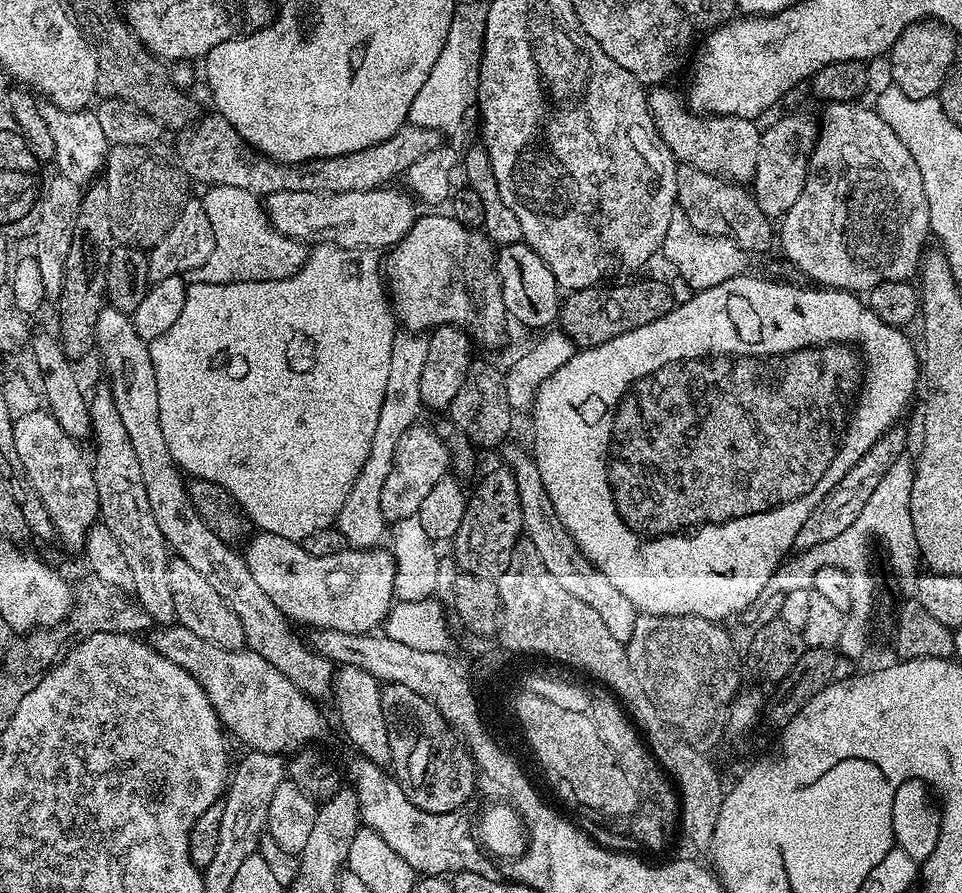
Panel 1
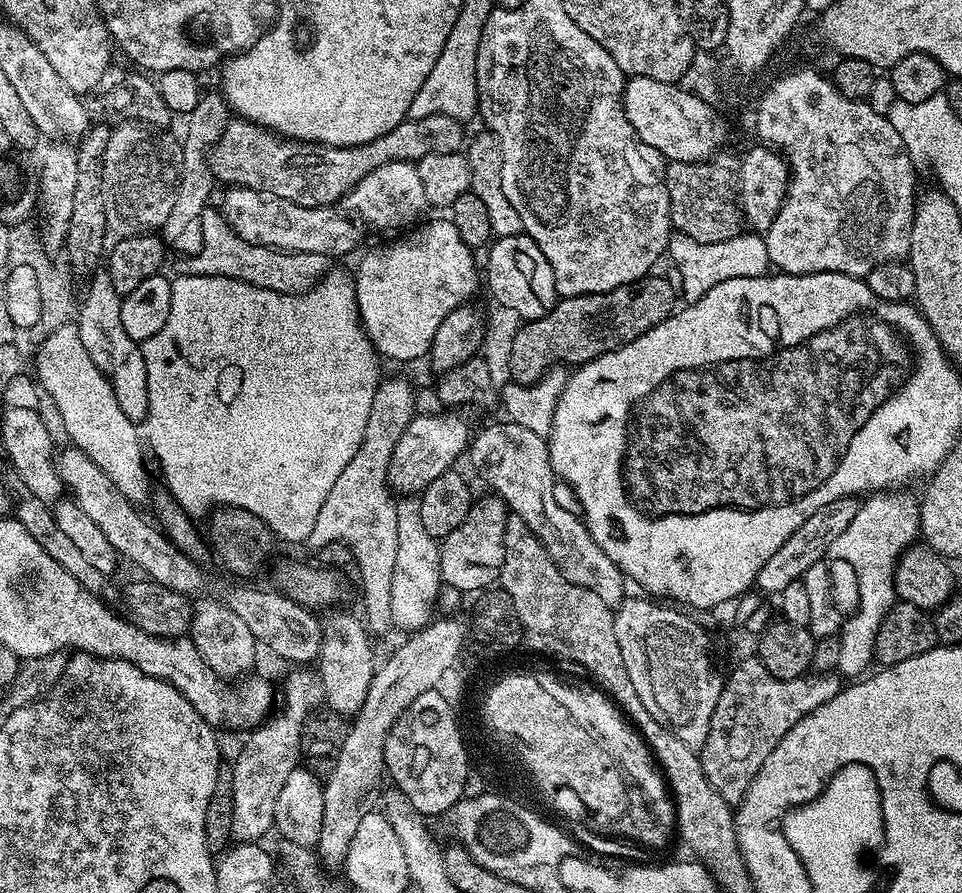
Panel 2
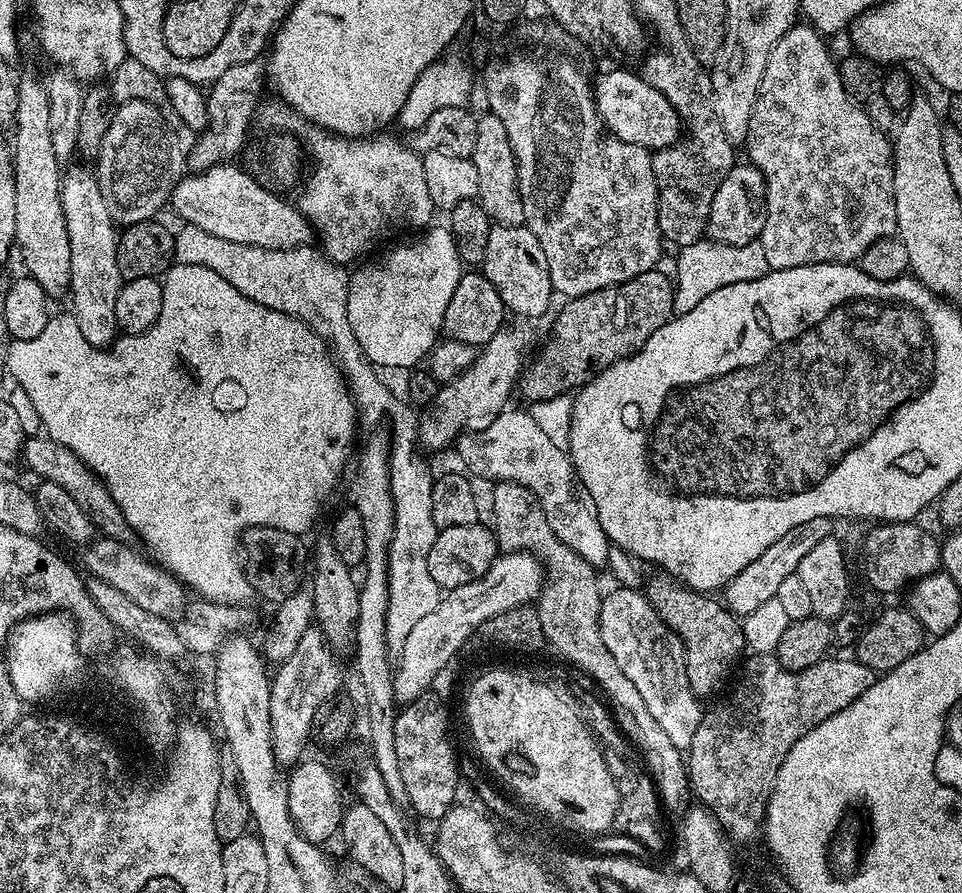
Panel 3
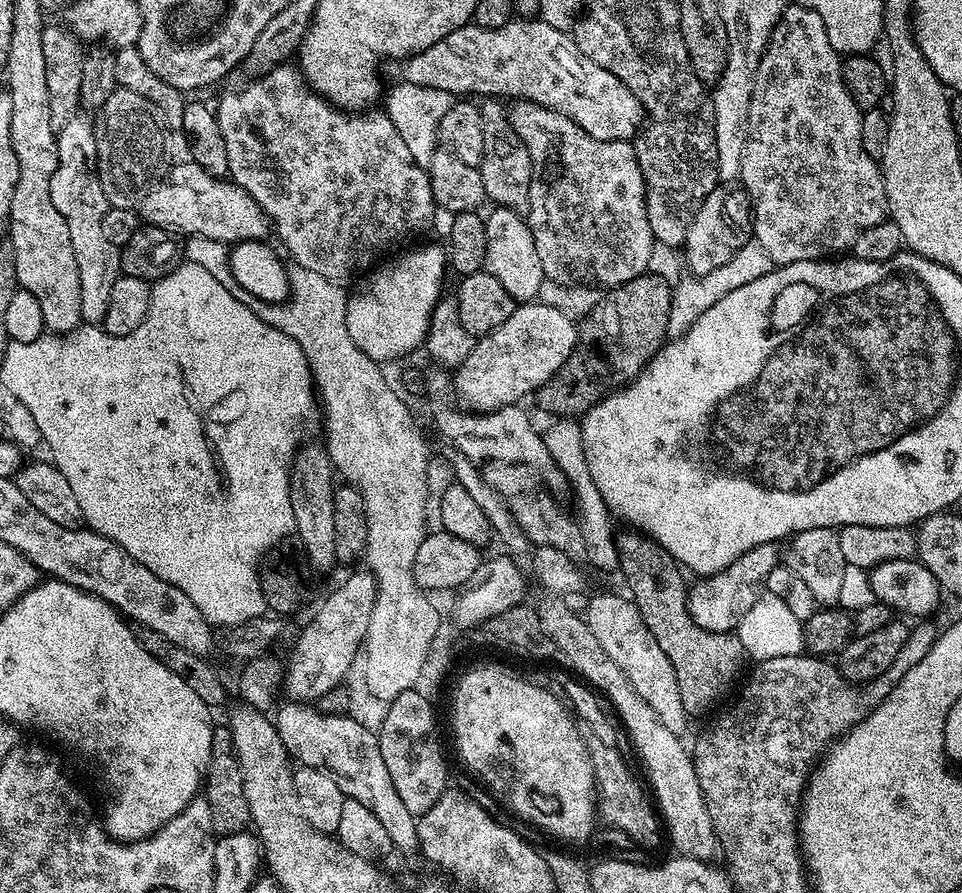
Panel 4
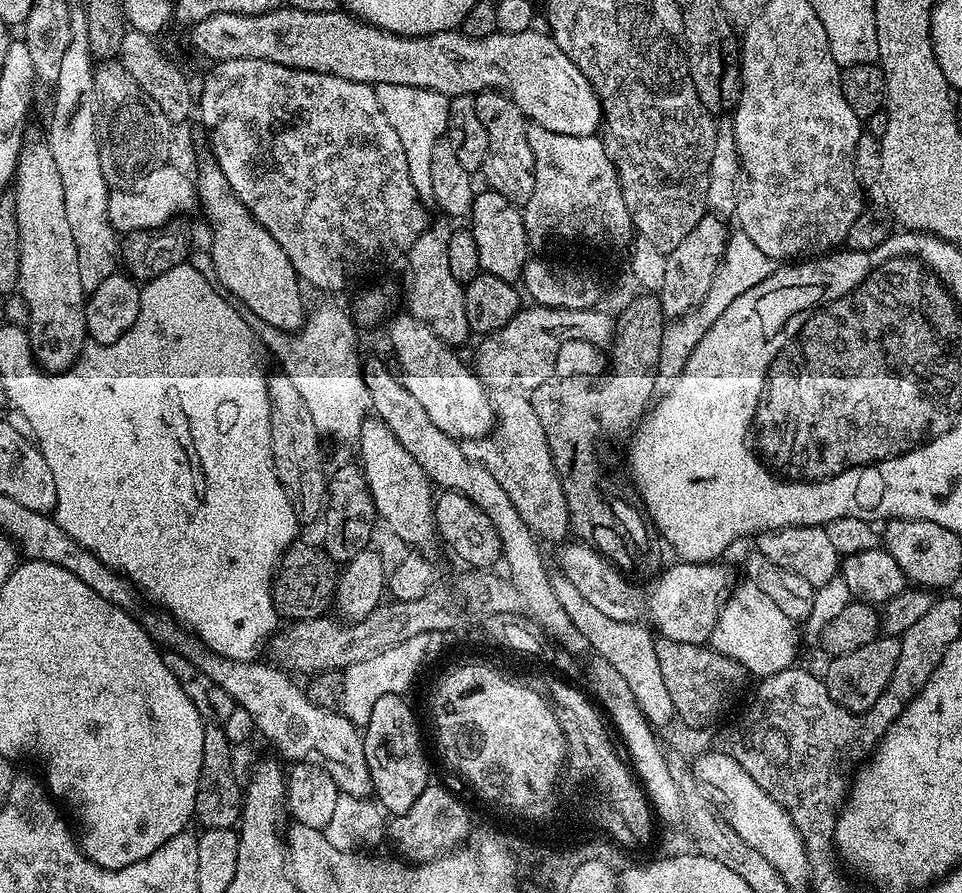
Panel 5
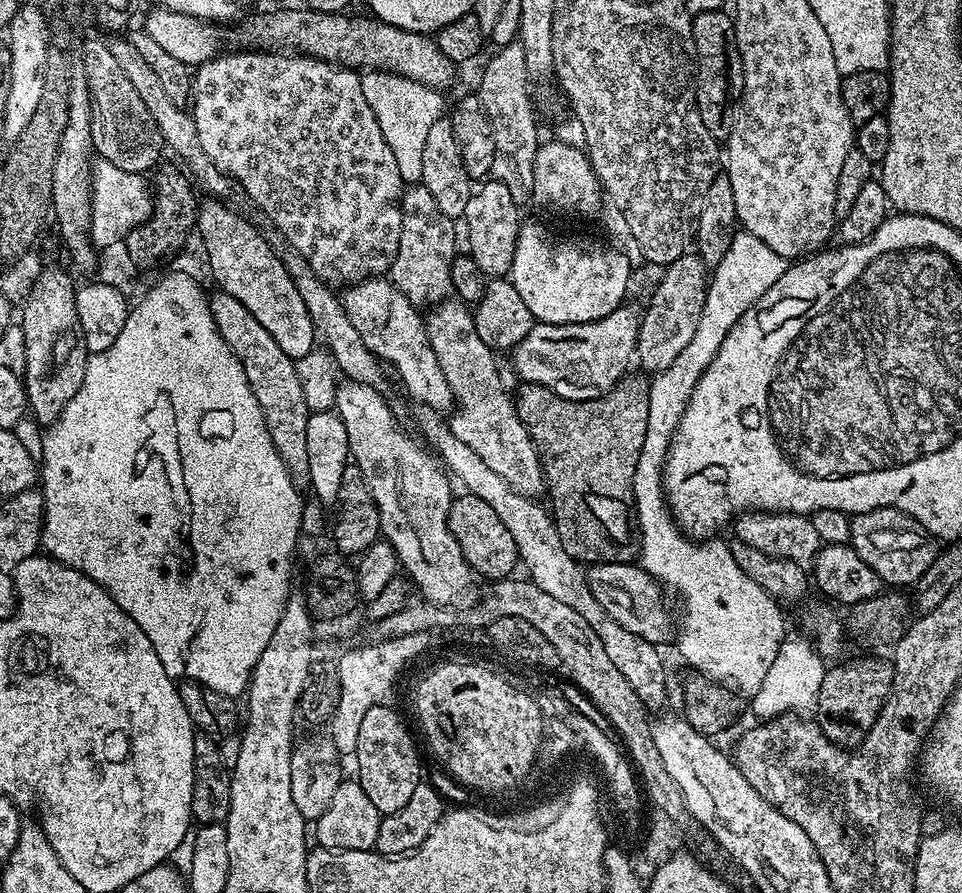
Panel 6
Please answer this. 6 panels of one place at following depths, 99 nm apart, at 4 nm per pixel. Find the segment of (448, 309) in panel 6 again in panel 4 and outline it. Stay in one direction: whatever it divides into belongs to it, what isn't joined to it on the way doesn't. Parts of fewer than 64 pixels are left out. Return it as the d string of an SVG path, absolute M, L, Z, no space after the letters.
M488 462L483 465L482 471L484 481L491 488L496 489L496 493L504 499L517 526L533 545L554 546L554 550L560 550L562 554L566 554L568 560L573 562L585 559L586 542L582 538L579 523L560 509L560 504L556 501L559 499L544 487L540 477L527 464Z

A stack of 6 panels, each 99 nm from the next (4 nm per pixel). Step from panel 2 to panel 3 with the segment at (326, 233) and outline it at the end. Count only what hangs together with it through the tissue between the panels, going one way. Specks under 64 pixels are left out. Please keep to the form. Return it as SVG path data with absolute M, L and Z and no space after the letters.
M226 162L207 168L204 172L191 173L176 184L170 197L170 206L182 218L181 221L196 225L214 237L272 251L291 251L311 245L314 240L314 229L302 215L299 207L295 203L286 204L274 193L263 188L246 171L234 165Z

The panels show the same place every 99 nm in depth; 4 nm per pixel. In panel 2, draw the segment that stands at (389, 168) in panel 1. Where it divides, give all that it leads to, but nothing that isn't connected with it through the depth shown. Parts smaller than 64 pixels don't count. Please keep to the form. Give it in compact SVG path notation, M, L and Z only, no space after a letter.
M430 114L427 118L405 118L401 124L394 126L390 134L382 134L382 138L374 138L374 142L362 142L358 146L330 146L315 144L305 140L291 140L289 136L279 136L261 124L239 118L229 119L226 130L218 143L208 153L208 165L212 168L213 177L224 186L234 188L248 187L250 190L262 191L276 198L289 199L298 206L307 208L327 208L336 206L344 199L344 195L366 174L374 174L378 166L386 166L386 162L406 162L411 164L426 158L426 154L454 154L461 151L466 144L465 125L446 114Z

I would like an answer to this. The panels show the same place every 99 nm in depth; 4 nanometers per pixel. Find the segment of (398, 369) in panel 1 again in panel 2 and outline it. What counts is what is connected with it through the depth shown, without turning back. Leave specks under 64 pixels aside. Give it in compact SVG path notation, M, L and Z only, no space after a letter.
M388 377L381 381L374 394L374 403L370 406L362 446L334 482L333 489L318 512L318 521L306 538L312 552L331 542L348 545L354 568L360 574L364 606L362 616L373 635L384 634L393 627L390 591L398 552L398 516L397 501L388 486L388 476L394 447L416 415L415 406L414 390L408 381Z

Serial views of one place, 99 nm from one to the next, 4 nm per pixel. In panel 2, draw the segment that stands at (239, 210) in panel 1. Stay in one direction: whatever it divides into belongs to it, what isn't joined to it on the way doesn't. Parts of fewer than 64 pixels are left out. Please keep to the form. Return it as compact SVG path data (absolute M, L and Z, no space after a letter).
M212 206L205 208L202 214L202 238L204 245L200 252L195 256L181 255L173 262L173 273L176 276L229 276L259 288L298 296L302 292L309 292L315 284L321 283L325 272L330 268L329 257L322 254L281 252L244 241Z

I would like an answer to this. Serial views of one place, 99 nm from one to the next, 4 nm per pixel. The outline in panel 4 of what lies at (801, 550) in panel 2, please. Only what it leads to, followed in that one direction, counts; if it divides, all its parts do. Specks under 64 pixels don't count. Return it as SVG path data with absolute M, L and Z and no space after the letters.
M776 544L754 546L754 550L746 550L746 554L730 562L726 570L697 579L695 581L697 584L693 583L687 589L687 608L692 615L692 620L708 631L731 633L746 614L746 610L754 606L762 586L768 583L770 570L778 566L776 550L778 550Z

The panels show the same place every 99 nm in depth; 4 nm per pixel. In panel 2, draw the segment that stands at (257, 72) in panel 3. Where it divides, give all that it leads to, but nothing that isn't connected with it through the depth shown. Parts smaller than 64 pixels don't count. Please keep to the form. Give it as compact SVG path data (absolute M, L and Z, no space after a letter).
M205 91L200 97L198 106L187 113L188 133L182 136L182 166L180 167L180 181L174 194L174 210L170 210L170 218L166 218L162 229L162 239L169 249L176 254L195 256L202 250L202 214L209 207L212 196L214 177L212 168L208 165L208 153L226 130L230 119L230 107L227 100L219 91Z

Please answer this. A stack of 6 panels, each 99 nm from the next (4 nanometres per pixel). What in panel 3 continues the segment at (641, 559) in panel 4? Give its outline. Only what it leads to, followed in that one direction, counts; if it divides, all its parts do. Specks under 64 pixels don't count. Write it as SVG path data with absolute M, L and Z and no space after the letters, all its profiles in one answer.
M656 574L647 579L644 593L664 624L678 634L684 644L688 687L696 696L707 698L723 686L742 652L745 653L744 627L741 619L719 599L681 584L673 575Z

